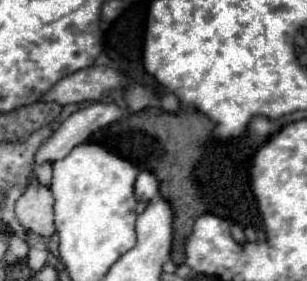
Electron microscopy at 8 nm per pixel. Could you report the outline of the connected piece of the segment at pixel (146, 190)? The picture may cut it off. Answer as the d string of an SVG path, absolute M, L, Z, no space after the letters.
M140 171L136 185L134 185L134 193L136 193L138 201L152 201L154 197L158 197L160 183L158 183L156 175L150 171Z

